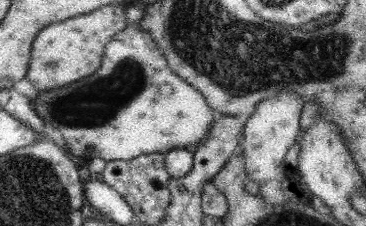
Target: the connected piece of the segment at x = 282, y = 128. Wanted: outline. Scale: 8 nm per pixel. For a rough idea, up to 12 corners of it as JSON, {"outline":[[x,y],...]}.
{"outline":[[295,92],[259,102],[239,154],[270,205],[287,200],[282,160],[300,133]]}

